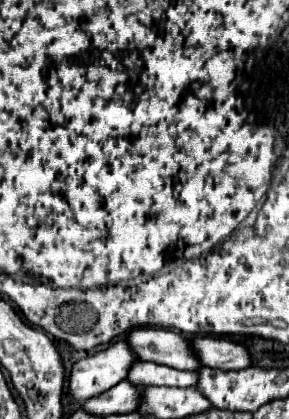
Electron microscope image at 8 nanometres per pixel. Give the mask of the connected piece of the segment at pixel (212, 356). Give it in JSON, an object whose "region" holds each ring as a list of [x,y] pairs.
{"region":[[[194,338],[192,346],[196,348],[200,362],[208,368],[242,370],[252,366],[252,356],[248,348],[226,338]]]}

